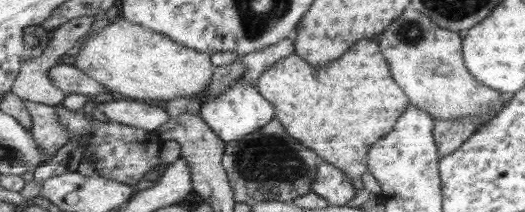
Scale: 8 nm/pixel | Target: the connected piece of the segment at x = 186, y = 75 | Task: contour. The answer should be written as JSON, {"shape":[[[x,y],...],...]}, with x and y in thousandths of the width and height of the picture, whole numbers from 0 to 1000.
{"shape":[[[238,80],[219,85],[219,99],[192,132],[166,179],[158,226],[145,255],[141,307],[196,396],[219,453],[257,476],[272,472],[330,472],[330,462],[381,462],[402,406],[410,368],[410,307],[400,255],[366,231],[349,203],[333,198],[318,165],[284,142],[280,127],[257,113]]]}

